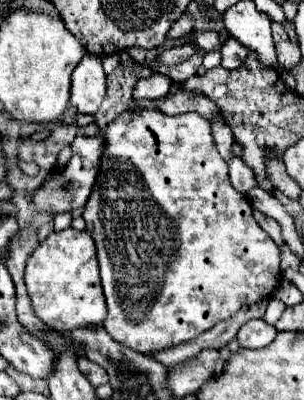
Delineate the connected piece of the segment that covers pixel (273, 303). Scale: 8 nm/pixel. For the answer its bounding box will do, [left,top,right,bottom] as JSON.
[263,296,285,324]

